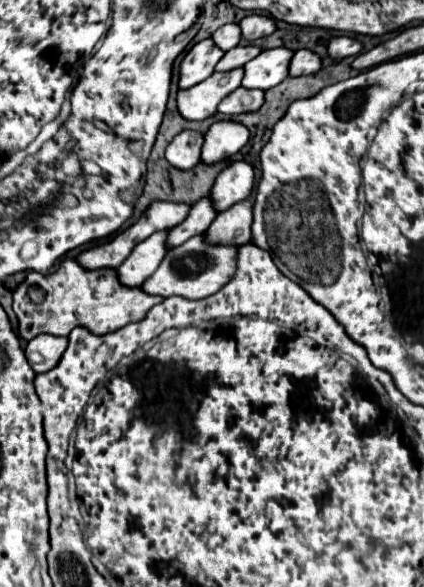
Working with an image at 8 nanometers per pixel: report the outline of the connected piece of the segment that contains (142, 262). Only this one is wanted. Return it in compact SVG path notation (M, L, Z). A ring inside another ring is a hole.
M168 229L160 233L152 233L146 241L134 247L130 257L126 257L126 261L116 269L124 285L140 287L158 269L160 261L168 253L168 245L166 245L168 235L170 235Z

